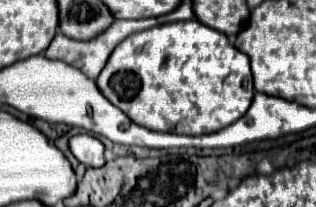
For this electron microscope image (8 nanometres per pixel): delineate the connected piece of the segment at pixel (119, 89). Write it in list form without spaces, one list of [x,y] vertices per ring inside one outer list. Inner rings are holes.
[[[196,19],[150,27],[126,37],[112,51],[96,85],[102,95],[112,105],[120,107],[134,123],[152,131],[180,135],[204,135],[228,127],[248,111],[254,97],[248,55],[240,53],[224,33],[218,33]]]

